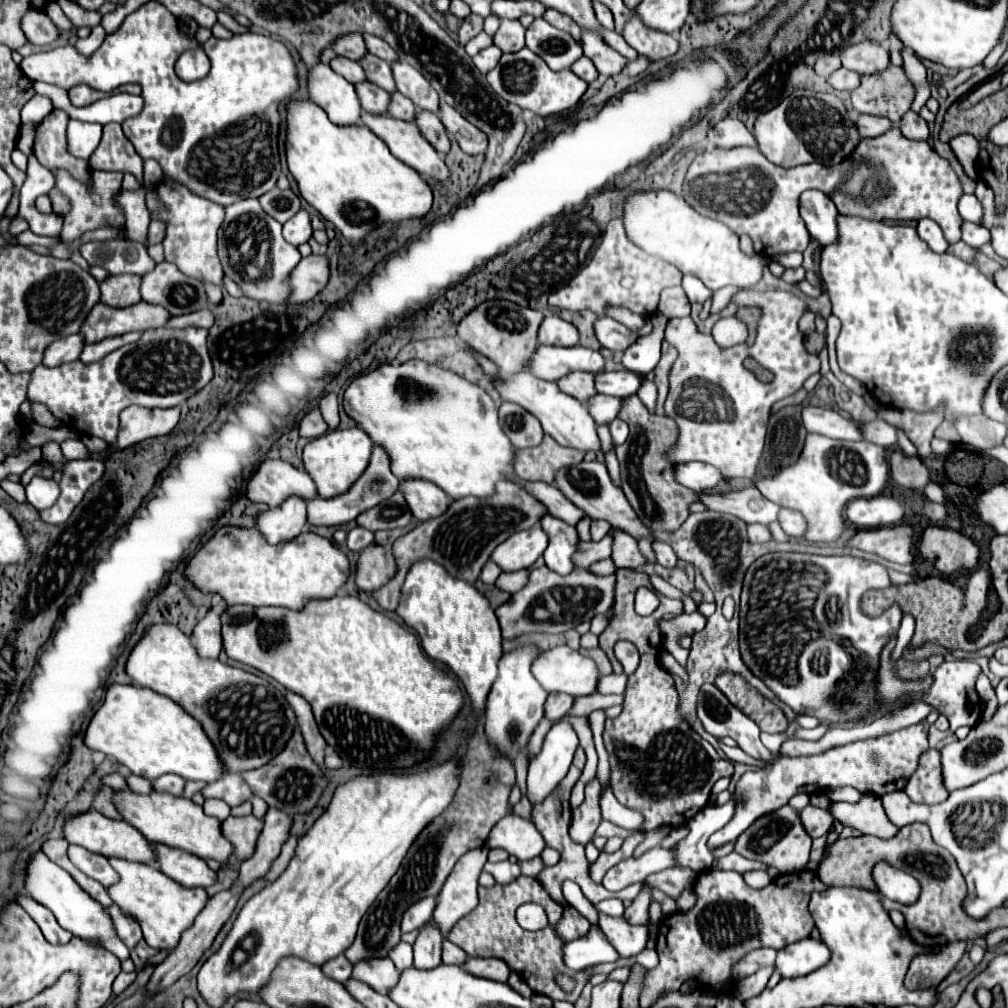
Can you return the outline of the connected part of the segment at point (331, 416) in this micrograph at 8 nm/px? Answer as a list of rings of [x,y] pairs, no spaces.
[[[327,393],[319,399],[319,407],[323,413],[323,419],[329,423],[329,429],[335,429],[339,425],[339,405],[337,405],[337,395]]]

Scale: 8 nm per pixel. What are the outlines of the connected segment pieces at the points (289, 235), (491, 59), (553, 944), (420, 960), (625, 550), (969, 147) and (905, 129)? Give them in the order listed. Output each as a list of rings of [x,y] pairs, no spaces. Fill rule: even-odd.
[[[299,211],[295,217],[291,217],[283,225],[283,237],[295,247],[299,247],[301,243],[307,243],[311,233],[313,233],[313,229],[311,229],[311,221],[309,221],[307,211]]]
[[[491,45],[487,49],[481,49],[477,55],[475,55],[475,67],[481,71],[481,73],[489,73],[497,63],[499,63],[499,57],[501,57],[501,51],[499,47]]]
[[[519,877],[513,883],[507,885],[493,885],[493,887],[479,887],[479,905],[465,915],[463,919],[457,921],[457,925],[453,927],[453,931],[449,933],[449,941],[459,945],[469,957],[499,957],[503,959],[509,967],[513,967],[519,975],[523,975],[525,983],[541,995],[547,995],[551,999],[563,999],[563,1001],[571,1001],[575,1003],[577,997],[581,995],[583,985],[589,981],[589,975],[585,971],[571,971],[565,967],[563,963],[563,941],[557,939],[553,927],[545,927],[541,931],[523,931],[517,921],[515,921],[515,911],[519,905],[533,901],[539,903],[549,917],[549,925],[555,925],[559,921],[559,917],[563,915],[563,907],[553,901],[549,897],[549,893],[543,889],[543,885],[533,879],[533,877]],[[555,975],[567,975],[571,979],[575,979],[575,989],[563,991],[557,983],[555,983]]]
[[[427,923],[421,927],[417,941],[413,943],[413,955],[415,955],[415,967],[417,969],[433,969],[441,963],[441,943],[443,935],[437,927]]]
[[[611,529],[609,535],[613,537],[613,547],[611,547],[613,553],[611,553],[611,559],[613,559],[615,567],[633,569],[633,567],[645,563],[643,555],[637,549],[637,541],[629,533],[623,533],[619,529]]]
[[[963,133],[963,135],[953,137],[949,141],[949,145],[951,145],[957,161],[961,163],[963,171],[965,171],[969,178],[977,180],[978,174],[975,169],[975,162],[979,155],[979,143],[977,143],[977,139],[973,135]]]
[[[907,111],[903,115],[903,119],[899,121],[899,129],[907,139],[915,139],[915,141],[925,141],[929,137],[929,127],[927,123],[915,113],[915,111]]]

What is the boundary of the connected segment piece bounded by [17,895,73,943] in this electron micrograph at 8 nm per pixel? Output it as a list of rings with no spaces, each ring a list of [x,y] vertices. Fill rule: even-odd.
[[[17,895],[17,903],[33,917],[33,921],[39,925],[39,929],[43,931],[43,935],[49,943],[67,943],[73,937],[69,931],[59,927],[57,919],[53,917],[53,913],[47,907],[33,901],[29,895]]]

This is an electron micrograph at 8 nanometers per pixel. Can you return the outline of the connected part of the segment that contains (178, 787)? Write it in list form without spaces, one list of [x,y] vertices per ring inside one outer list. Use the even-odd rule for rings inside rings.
[[[163,775],[163,777],[157,777],[157,779],[153,781],[153,789],[157,789],[157,791],[169,791],[169,793],[173,793],[173,795],[183,795],[185,781],[183,781],[183,777]]]

